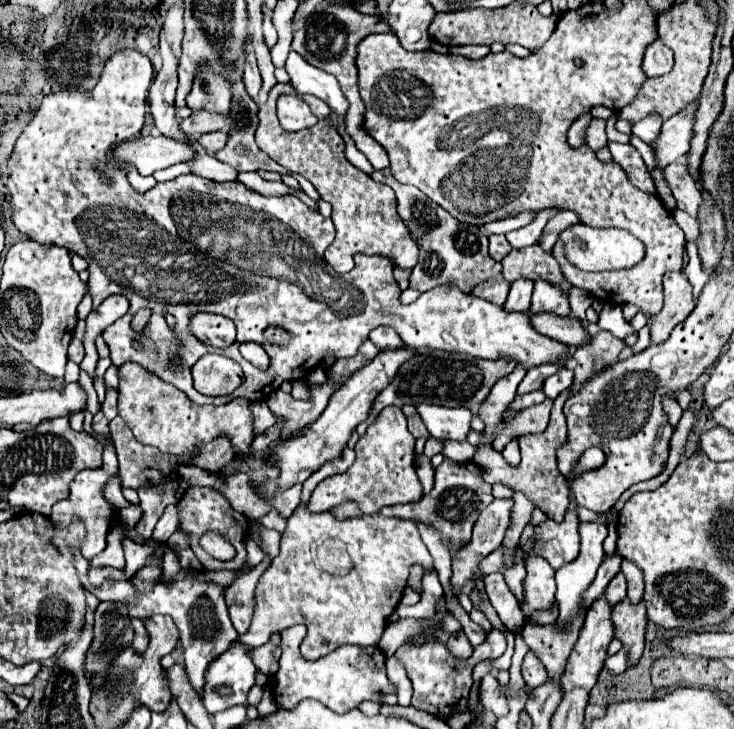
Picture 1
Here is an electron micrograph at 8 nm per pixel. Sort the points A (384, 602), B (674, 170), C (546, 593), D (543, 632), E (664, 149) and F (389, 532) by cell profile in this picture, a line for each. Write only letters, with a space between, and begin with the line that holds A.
A F
B
C
D
E

